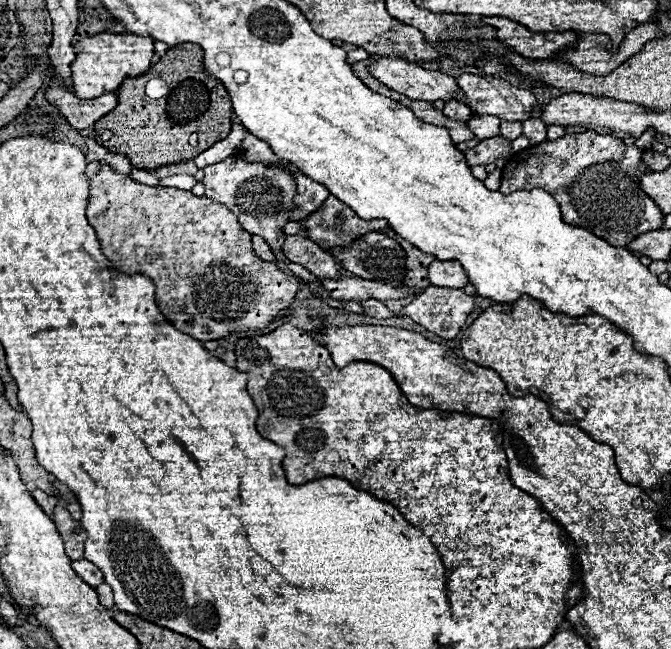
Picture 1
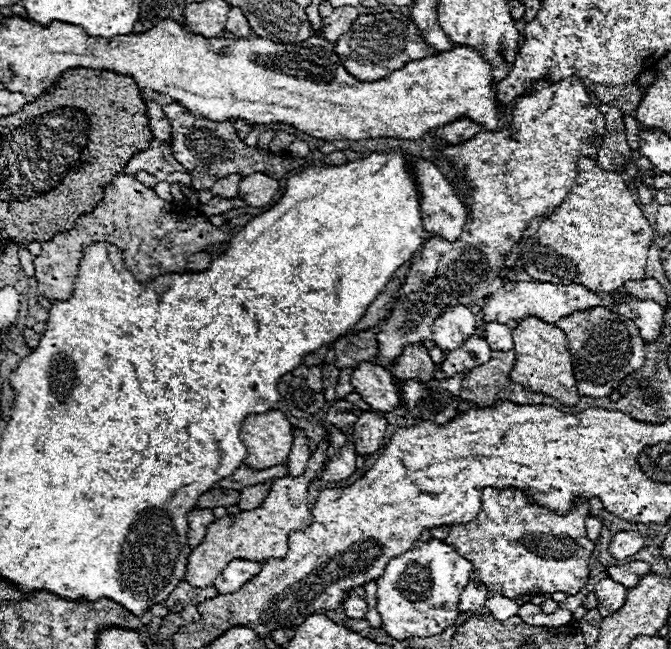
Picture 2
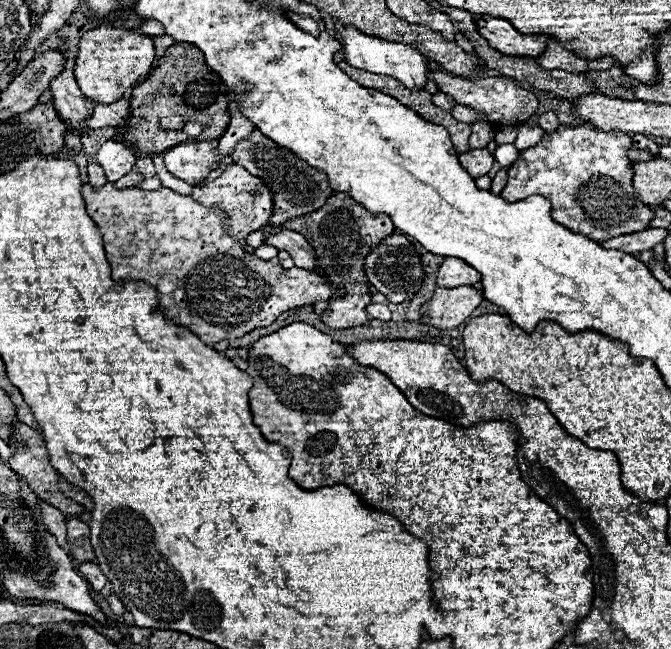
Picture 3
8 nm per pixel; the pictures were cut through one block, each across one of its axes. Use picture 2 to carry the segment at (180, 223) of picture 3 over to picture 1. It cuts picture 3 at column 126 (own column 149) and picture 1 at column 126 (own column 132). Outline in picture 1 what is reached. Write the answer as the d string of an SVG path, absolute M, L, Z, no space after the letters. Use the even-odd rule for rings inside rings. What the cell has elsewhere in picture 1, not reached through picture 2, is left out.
M90 162L86 176L90 180L86 216L102 242L102 252L118 272L144 274L156 284L158 308L176 330L208 342L250 328L266 328L302 290L302 278L286 274L274 262L264 262L254 254L250 234L224 204L206 196L192 196L188 190L138 184L102 162Z

